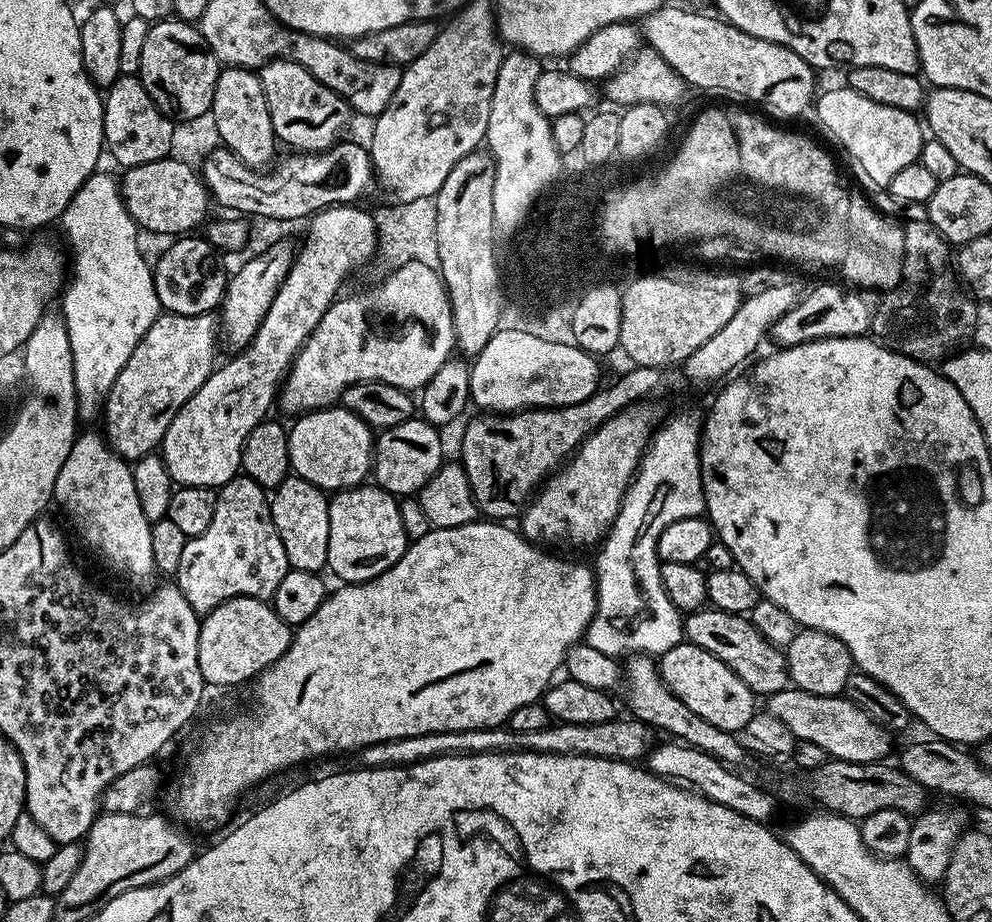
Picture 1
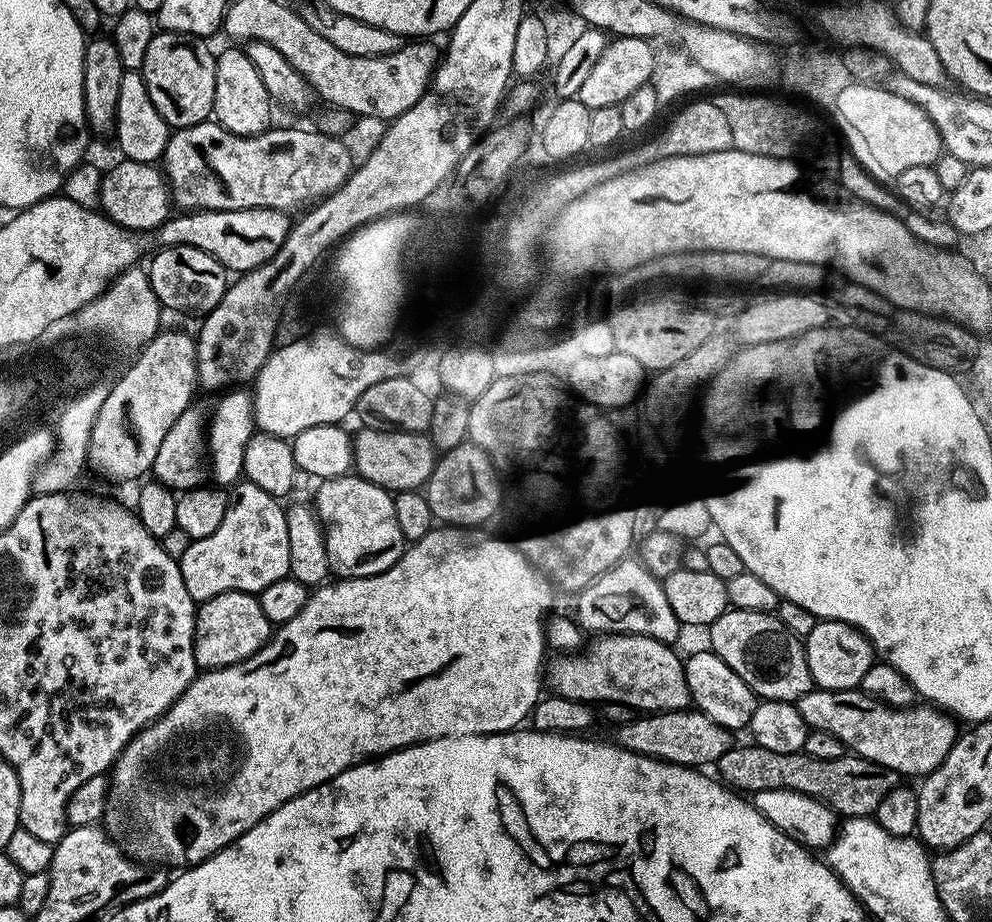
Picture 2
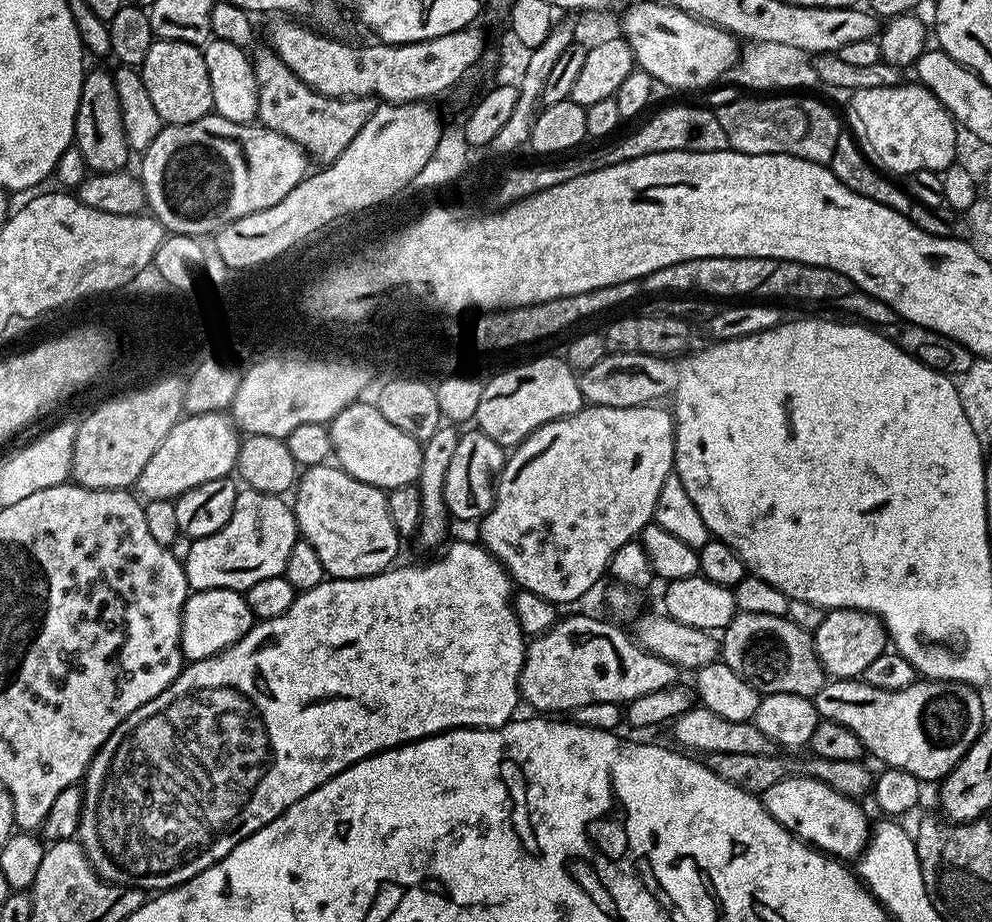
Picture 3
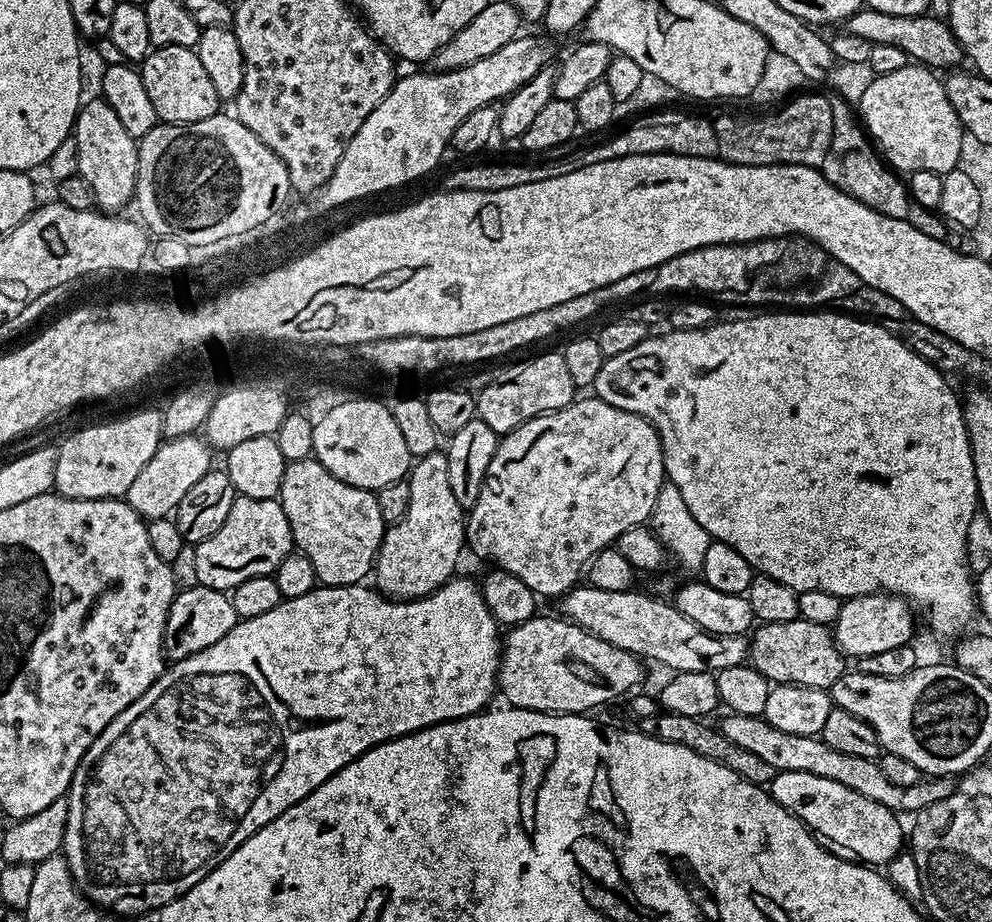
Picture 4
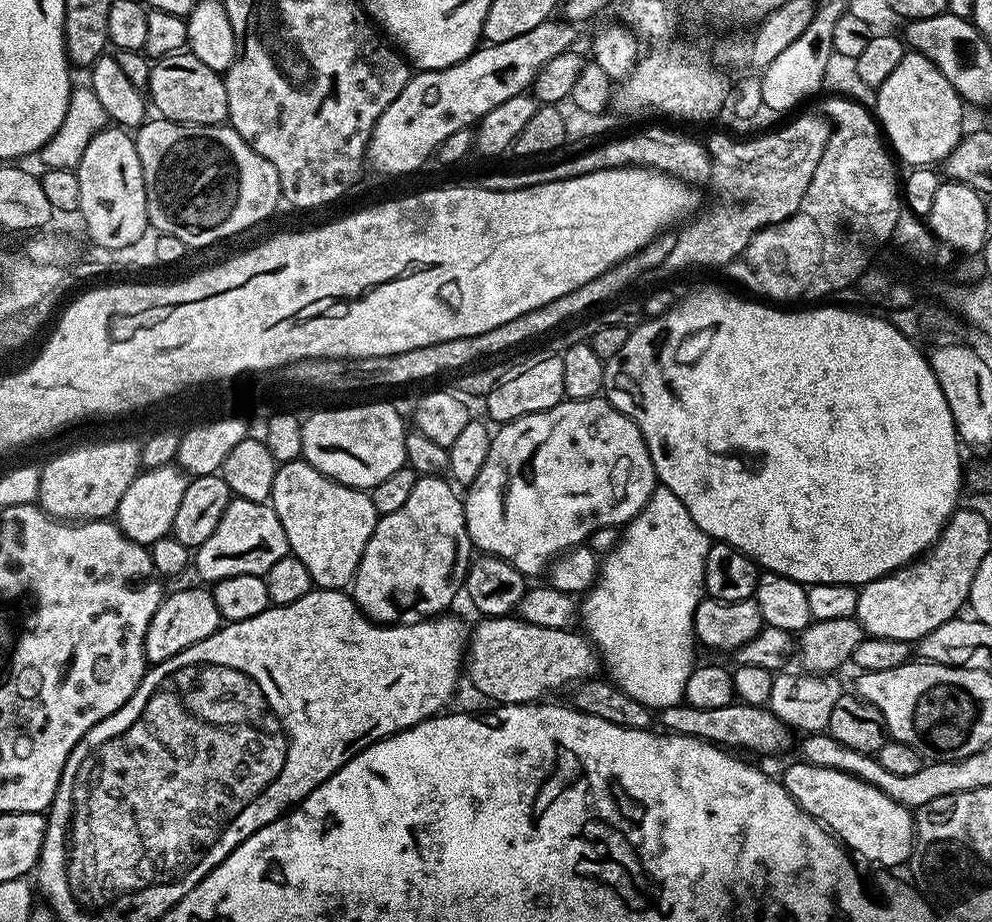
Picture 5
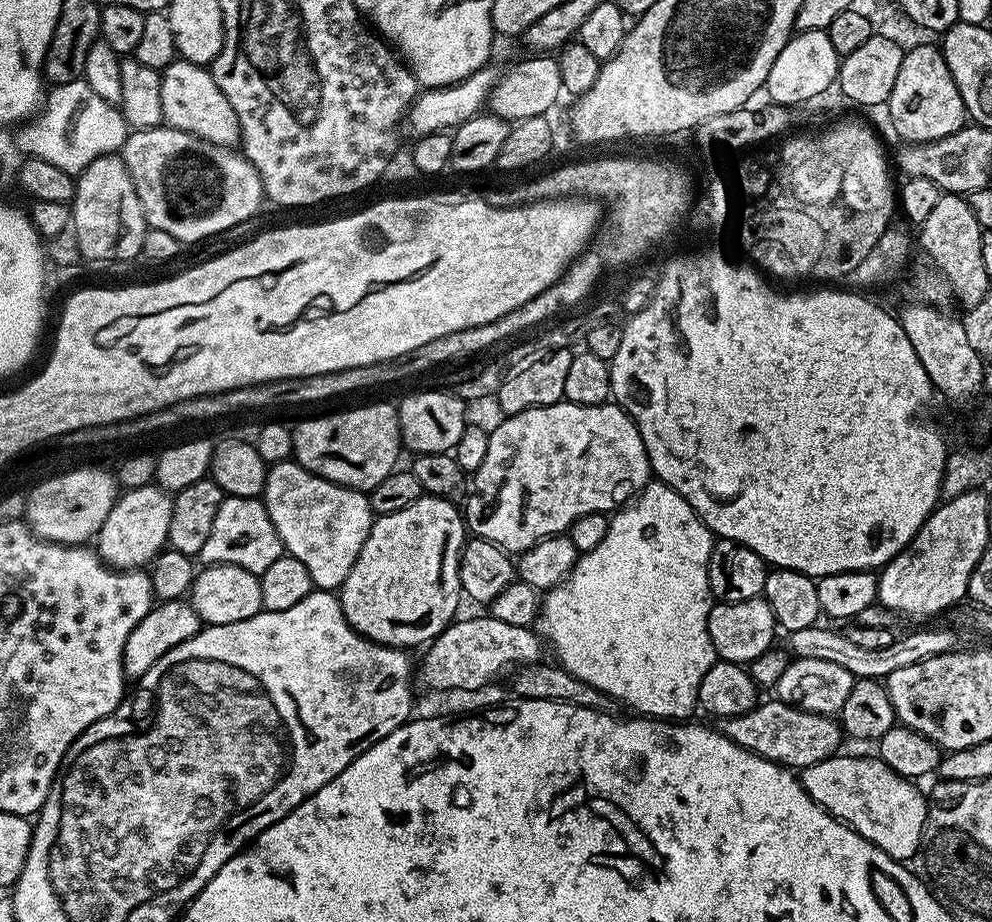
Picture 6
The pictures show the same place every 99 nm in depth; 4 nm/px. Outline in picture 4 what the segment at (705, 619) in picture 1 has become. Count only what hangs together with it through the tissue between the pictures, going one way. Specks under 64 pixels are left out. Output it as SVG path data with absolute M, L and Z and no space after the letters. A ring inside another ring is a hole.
M799 618L790 622L760 624L751 633L748 660L751 667L756 668L758 674L762 674L773 685L793 684L831 690L834 682L838 682L846 670L846 657L836 644L833 629Z

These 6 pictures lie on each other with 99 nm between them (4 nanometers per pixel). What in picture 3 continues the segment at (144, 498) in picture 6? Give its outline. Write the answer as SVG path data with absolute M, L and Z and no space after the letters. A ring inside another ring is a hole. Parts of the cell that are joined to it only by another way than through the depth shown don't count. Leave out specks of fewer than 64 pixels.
M201 412L199 414L188 414L176 421L168 436L156 447L156 452L146 462L138 481L139 495L148 500L172 500L181 496L186 490L198 486L202 482L211 480L223 480L229 475L228 472L237 467L240 454L241 437L236 437L238 428L235 423L224 412Z

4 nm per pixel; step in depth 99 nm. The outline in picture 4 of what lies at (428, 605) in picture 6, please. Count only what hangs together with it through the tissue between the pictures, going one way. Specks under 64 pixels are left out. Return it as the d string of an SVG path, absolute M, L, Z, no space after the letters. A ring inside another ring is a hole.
M437 450L419 457L411 465L406 479L410 486L410 506L406 506L406 515L397 524L390 524L385 527L384 540L380 544L374 565L374 580L376 576L376 581L374 581L375 587L383 592L385 596L394 600L417 600L423 596L429 596L434 590L438 590L447 580L451 580L457 575L456 563L460 560L460 551L465 551L466 548L466 509L458 506L458 498L454 498L454 490L450 490L450 470L448 469L447 455L443 451Z

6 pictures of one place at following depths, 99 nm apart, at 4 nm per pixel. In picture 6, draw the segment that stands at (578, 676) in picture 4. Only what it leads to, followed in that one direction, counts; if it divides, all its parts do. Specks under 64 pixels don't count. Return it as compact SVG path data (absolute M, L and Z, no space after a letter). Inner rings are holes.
M490 614L472 616L469 620L457 618L423 649L424 657L418 660L418 680L436 692L448 692L451 688L476 692L503 668L537 663L541 659L540 644L542 648L541 637L531 627L510 626L510 622Z

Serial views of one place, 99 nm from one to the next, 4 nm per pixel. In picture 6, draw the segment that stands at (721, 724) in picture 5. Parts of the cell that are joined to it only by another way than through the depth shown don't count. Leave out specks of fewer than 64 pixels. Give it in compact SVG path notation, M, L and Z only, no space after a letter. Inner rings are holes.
M769 698L765 704L764 701L757 703L746 714L727 717L723 724L722 731L726 738L730 738L730 742L784 768L803 770L841 751L842 729L839 719L807 712L775 698Z

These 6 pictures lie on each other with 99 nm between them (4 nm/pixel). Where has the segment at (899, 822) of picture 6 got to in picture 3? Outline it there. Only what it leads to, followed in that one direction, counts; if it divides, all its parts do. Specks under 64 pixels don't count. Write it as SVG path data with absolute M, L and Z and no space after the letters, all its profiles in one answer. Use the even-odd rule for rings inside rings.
M789 774L782 782L774 782L770 790L763 792L762 799L768 813L787 832L833 858L855 861L868 845L870 819L867 814L856 805L859 803L853 797L838 794L838 790L826 786L826 782Z

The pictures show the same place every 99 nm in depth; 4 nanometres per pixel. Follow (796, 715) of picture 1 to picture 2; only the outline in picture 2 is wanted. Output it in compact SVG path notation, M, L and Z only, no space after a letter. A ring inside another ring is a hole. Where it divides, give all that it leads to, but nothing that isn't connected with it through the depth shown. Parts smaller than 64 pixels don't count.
M816 688L806 693L801 700L795 701L796 709L808 723L809 729L832 734L841 740L849 753L878 762L890 770L899 772L901 777L916 776L923 778L932 772L950 754L958 735L958 724L951 715L945 714L935 706L913 706L911 708L887 708L882 702L870 698L865 692L831 692Z

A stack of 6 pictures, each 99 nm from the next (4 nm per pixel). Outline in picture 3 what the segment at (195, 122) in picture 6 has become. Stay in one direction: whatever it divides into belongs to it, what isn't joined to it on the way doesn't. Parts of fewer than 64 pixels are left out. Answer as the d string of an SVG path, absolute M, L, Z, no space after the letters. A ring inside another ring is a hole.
M153 39L150 50L146 50L144 63L139 65L138 71L146 82L150 102L154 102L154 110L158 110L165 125L198 122L213 111L210 74L206 74L204 54L197 45L190 42Z

